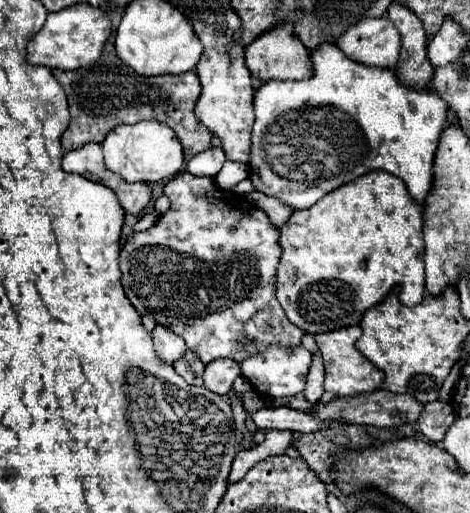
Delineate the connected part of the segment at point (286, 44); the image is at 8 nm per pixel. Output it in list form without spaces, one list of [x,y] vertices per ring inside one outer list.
[[[285,22],[285,26],[273,26],[269,34],[261,34],[261,38],[255,38],[251,46],[245,46],[245,64],[251,70],[255,78],[261,82],[265,80],[303,80],[311,76],[311,62],[309,62],[309,50],[305,50],[303,42],[293,34],[293,26]]]

